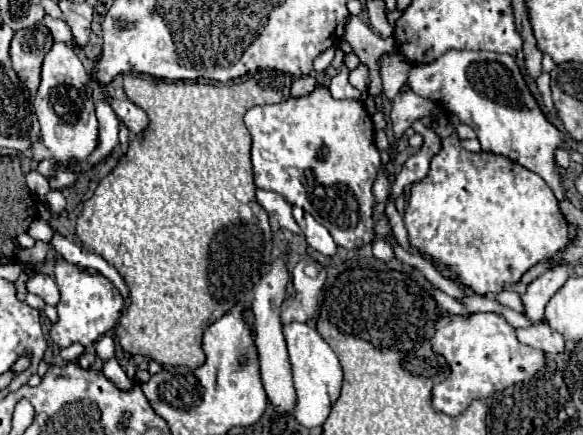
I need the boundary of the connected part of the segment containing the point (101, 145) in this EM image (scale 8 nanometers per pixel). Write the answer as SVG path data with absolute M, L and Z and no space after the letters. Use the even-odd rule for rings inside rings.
M90 82L90 86L94 88L94 106L96 106L98 122L100 122L100 128L98 128L100 138L98 138L96 150L84 160L84 170L90 170L96 164L104 162L118 146L118 118L112 112L112 108L102 100L102 86L94 82Z

